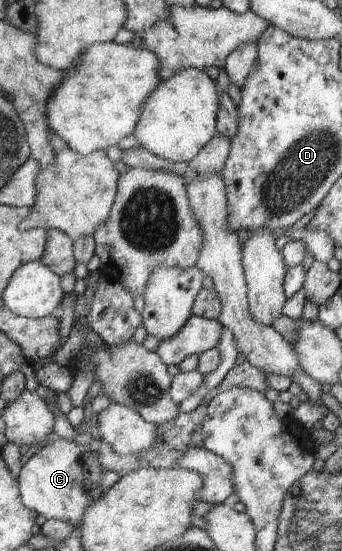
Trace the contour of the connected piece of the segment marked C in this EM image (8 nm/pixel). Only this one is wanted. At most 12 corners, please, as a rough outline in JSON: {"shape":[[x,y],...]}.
{"shape":[[53,437],[22,465],[22,504],[78,530],[97,454]]}

